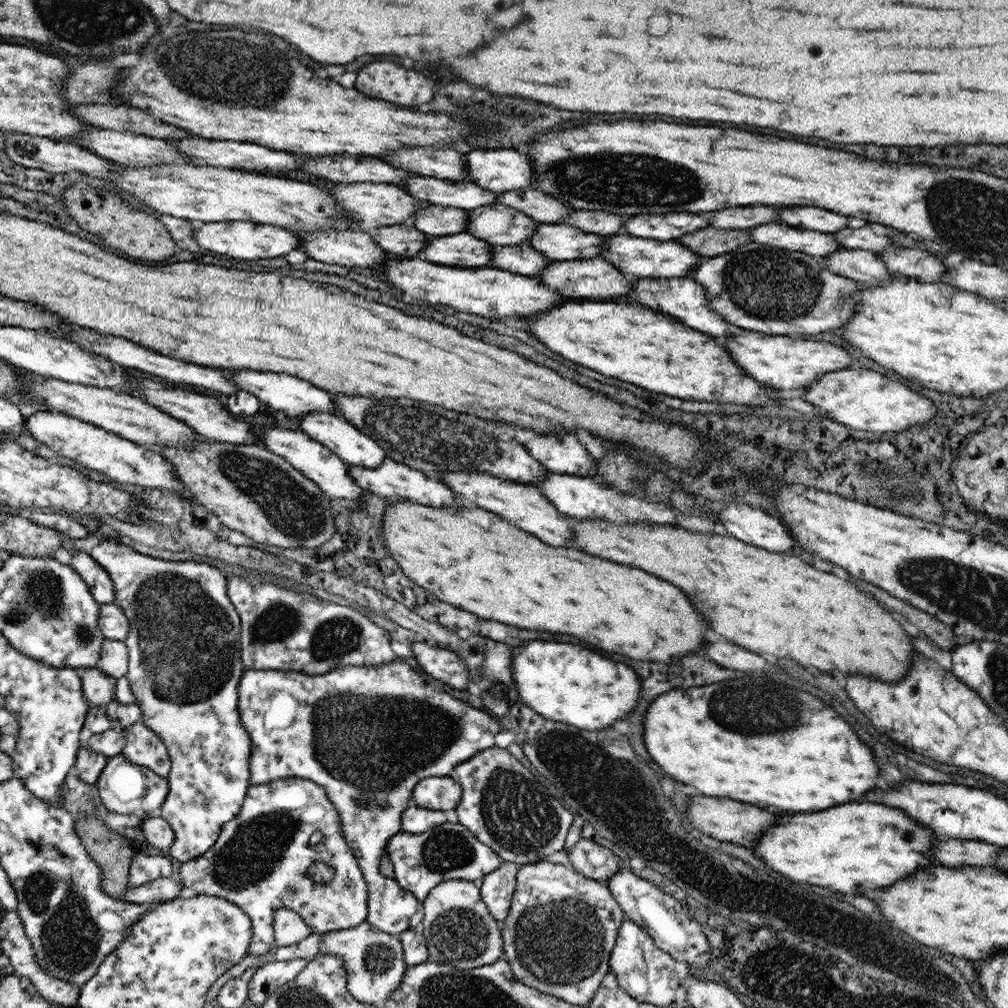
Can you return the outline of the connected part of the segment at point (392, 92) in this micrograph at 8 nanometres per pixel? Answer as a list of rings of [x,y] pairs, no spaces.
[[[374,62],[358,72],[356,88],[372,98],[418,108],[434,96],[434,82],[414,70],[404,70],[392,62]]]

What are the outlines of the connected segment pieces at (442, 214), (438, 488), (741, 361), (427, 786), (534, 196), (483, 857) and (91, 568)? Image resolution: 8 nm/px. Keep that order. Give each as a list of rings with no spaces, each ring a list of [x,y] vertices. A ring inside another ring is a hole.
[[[428,204],[426,207],[420,207],[416,211],[416,217],[412,217],[407,224],[431,238],[466,232],[469,218],[468,211]]]
[[[389,457],[378,468],[367,469],[362,466],[349,465],[350,475],[354,482],[363,491],[369,491],[375,496],[390,498],[392,500],[408,500],[408,502],[422,504],[422,506],[434,506],[436,508],[458,508],[454,498],[455,493],[442,480],[423,471],[414,470],[411,466],[395,462]]]
[[[754,331],[728,336],[724,348],[750,378],[779,391],[808,387],[824,373],[850,368],[854,360],[844,347],[829,342],[788,338],[788,335],[766,336]]]
[[[451,776],[423,778],[413,789],[411,803],[428,810],[455,810],[462,798],[460,783]]]
[[[534,188],[496,193],[496,201],[532,218],[537,224],[563,223],[563,218],[575,209]]]
[[[446,821],[422,834],[400,831],[388,840],[385,853],[393,864],[393,877],[398,885],[414,894],[422,904],[436,884],[446,880],[479,883],[486,874],[494,872],[503,863],[494,849],[478,841],[460,822]]]
[[[80,545],[74,548],[71,556],[72,563],[69,566],[91,585],[94,597],[99,603],[114,603],[114,584],[108,572]]]

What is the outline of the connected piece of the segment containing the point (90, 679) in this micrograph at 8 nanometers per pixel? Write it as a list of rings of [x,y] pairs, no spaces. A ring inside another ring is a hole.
[[[99,666],[87,668],[82,674],[84,694],[93,706],[105,706],[116,700],[116,679]]]

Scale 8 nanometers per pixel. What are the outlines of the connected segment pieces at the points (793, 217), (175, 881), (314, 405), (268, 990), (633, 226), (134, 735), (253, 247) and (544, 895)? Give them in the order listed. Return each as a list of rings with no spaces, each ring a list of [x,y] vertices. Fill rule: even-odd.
[[[790,206],[790,208],[780,208],[778,210],[778,220],[788,224],[804,228],[804,230],[814,230],[816,232],[835,233],[848,227],[848,220],[840,214],[834,214],[830,210],[820,210],[812,206]]]
[[[178,876],[164,877],[138,888],[129,887],[122,900],[130,904],[151,905],[172,901],[182,892],[184,885]]]
[[[223,370],[224,375],[228,379],[232,379],[238,389],[248,391],[250,394],[258,397],[260,402],[268,404],[274,410],[282,410],[286,416],[292,418],[298,416],[306,416],[312,412],[328,412],[328,414],[338,414],[338,409],[332,401],[332,396],[328,391],[320,390],[316,386],[312,386],[306,380],[300,380],[296,376],[290,374],[270,374],[270,372],[254,372],[254,370]]]
[[[297,958],[282,962],[274,960],[256,969],[248,984],[248,998],[256,1005],[264,1004],[276,988],[299,976],[301,971],[308,966],[310,959]]]
[[[641,214],[628,217],[624,222],[624,230],[636,238],[672,241],[686,232],[694,232],[698,228],[708,226],[704,218],[698,214]]]
[[[141,720],[124,728],[124,749],[122,756],[131,763],[145,766],[155,771],[162,777],[167,777],[171,772],[172,761],[166,743],[156,731],[144,725]]]
[[[208,222],[195,223],[194,227],[194,240],[200,248],[216,254],[226,254],[232,258],[242,258],[242,260],[282,257],[291,250],[300,248],[300,241],[303,240],[299,233],[268,223]]]
[[[538,861],[521,865],[516,874],[510,914],[500,925],[503,936],[503,956],[509,962],[514,977],[540,992],[588,1007],[603,979],[609,974],[610,954],[615,948],[618,932],[626,917],[611,890],[599,881],[560,863]]]

